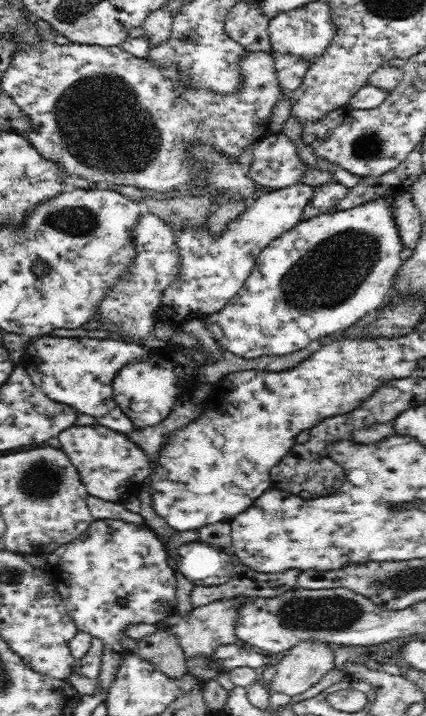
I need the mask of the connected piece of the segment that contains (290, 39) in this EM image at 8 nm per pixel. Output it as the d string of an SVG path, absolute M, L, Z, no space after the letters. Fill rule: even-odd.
M314 1L288 12L280 12L268 24L272 49L300 56L310 64L323 55L336 36L336 25L332 25L331 6L327 1Z

